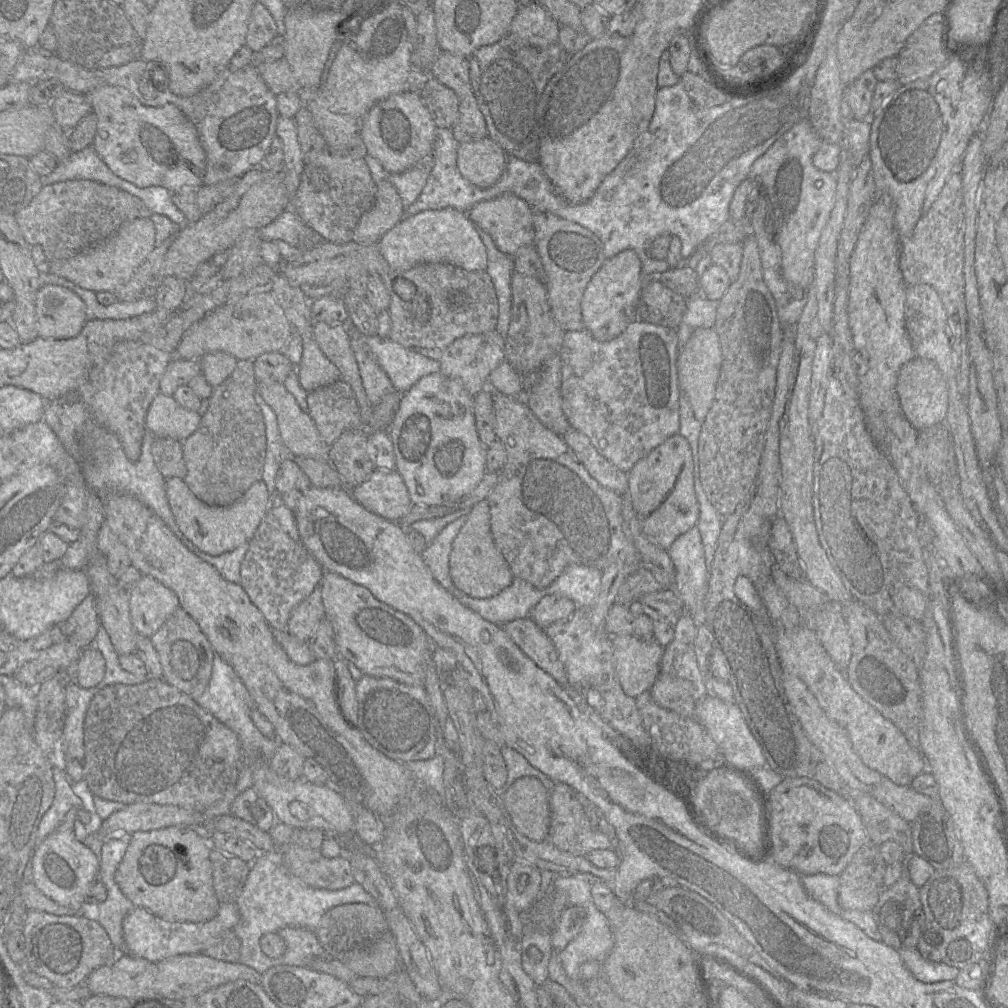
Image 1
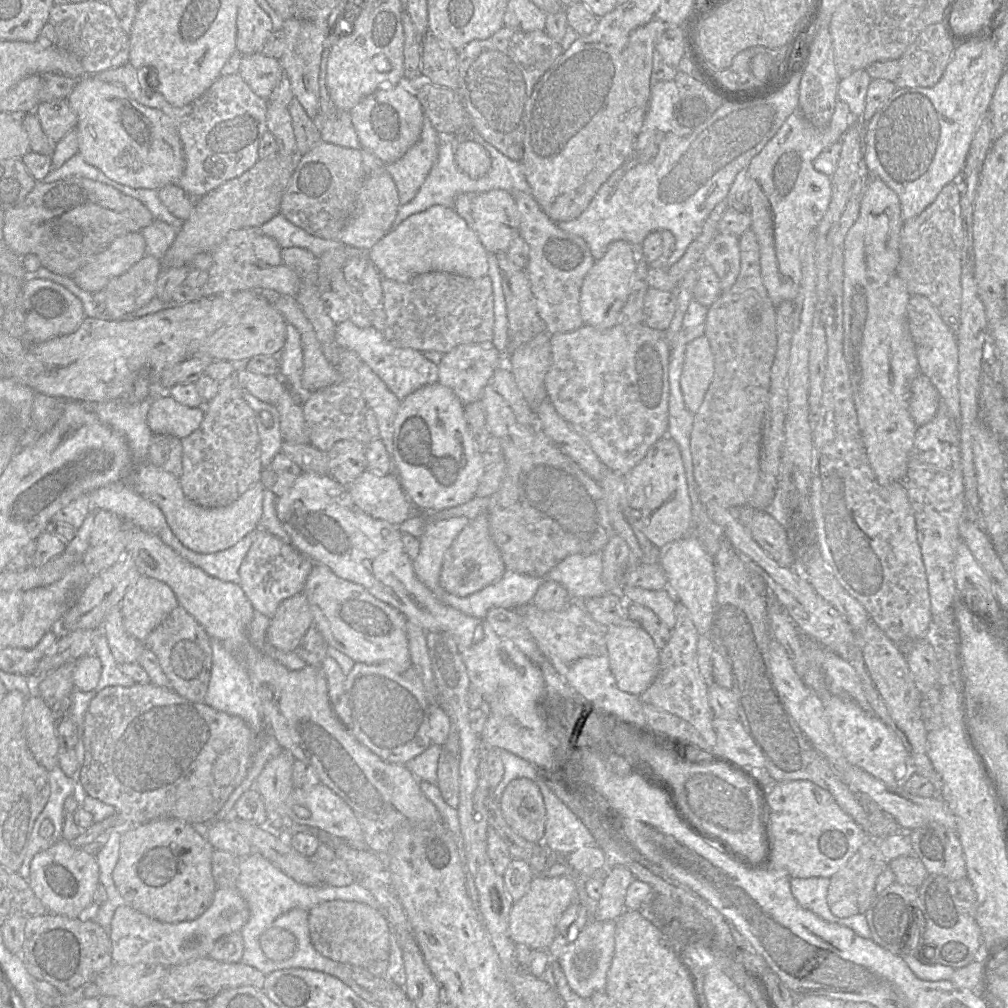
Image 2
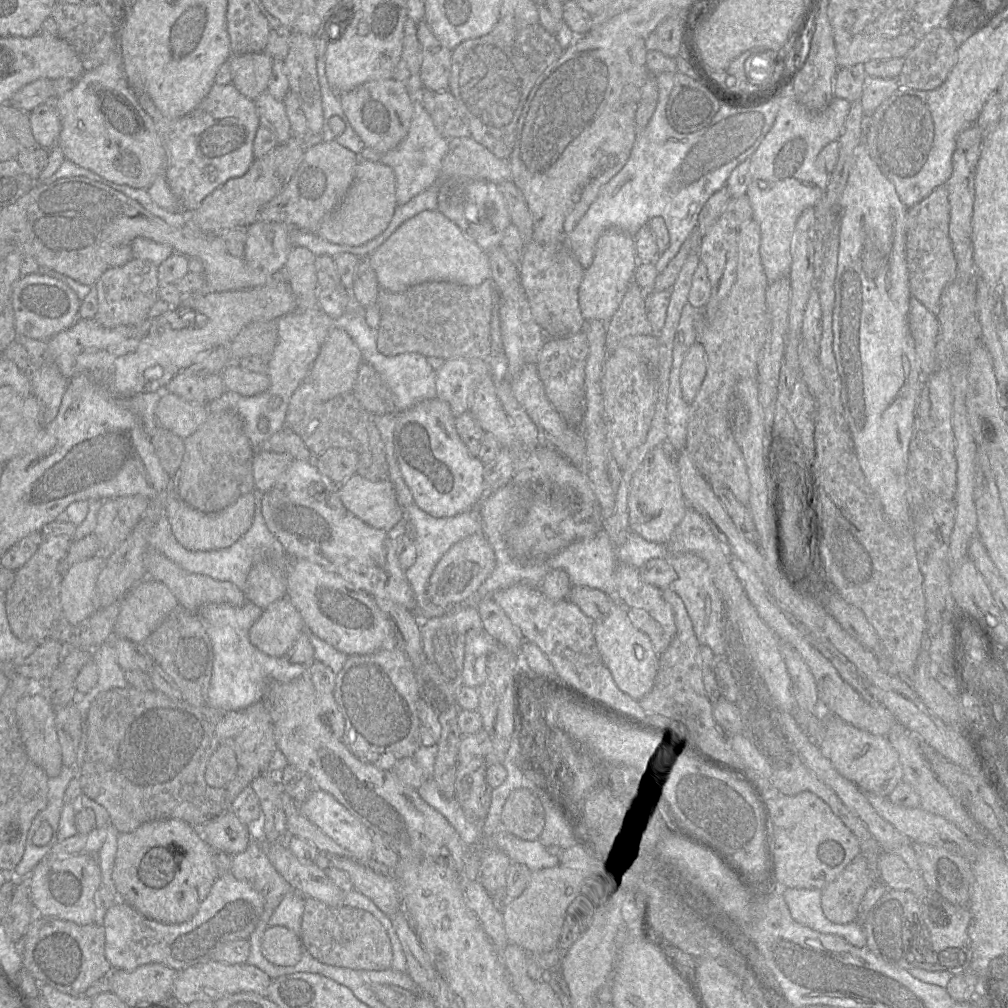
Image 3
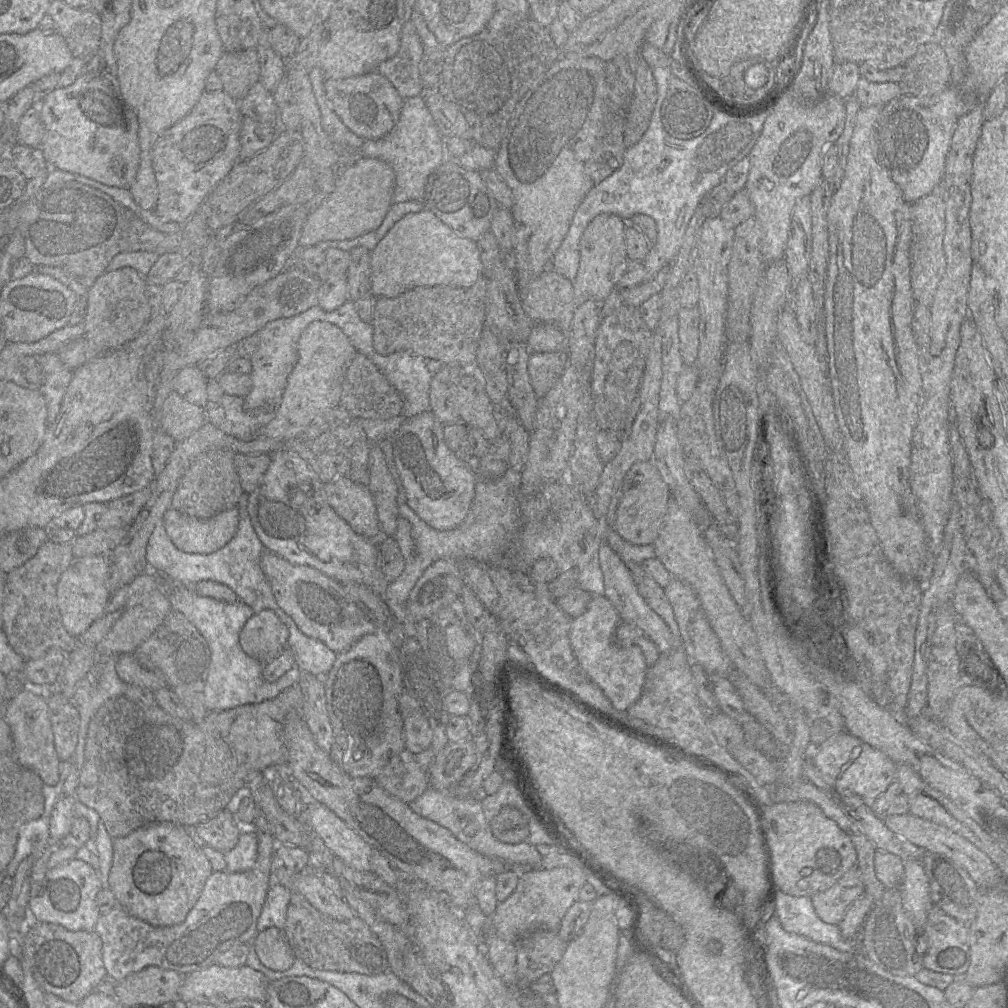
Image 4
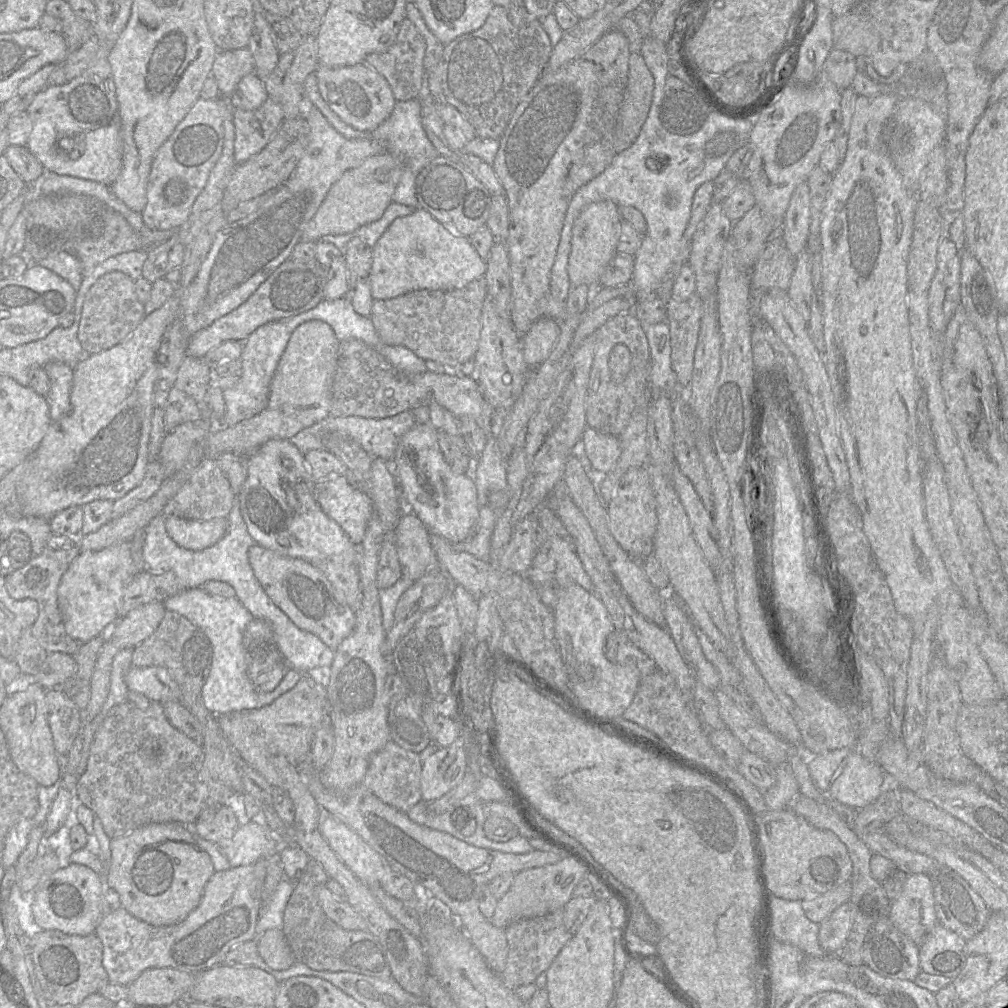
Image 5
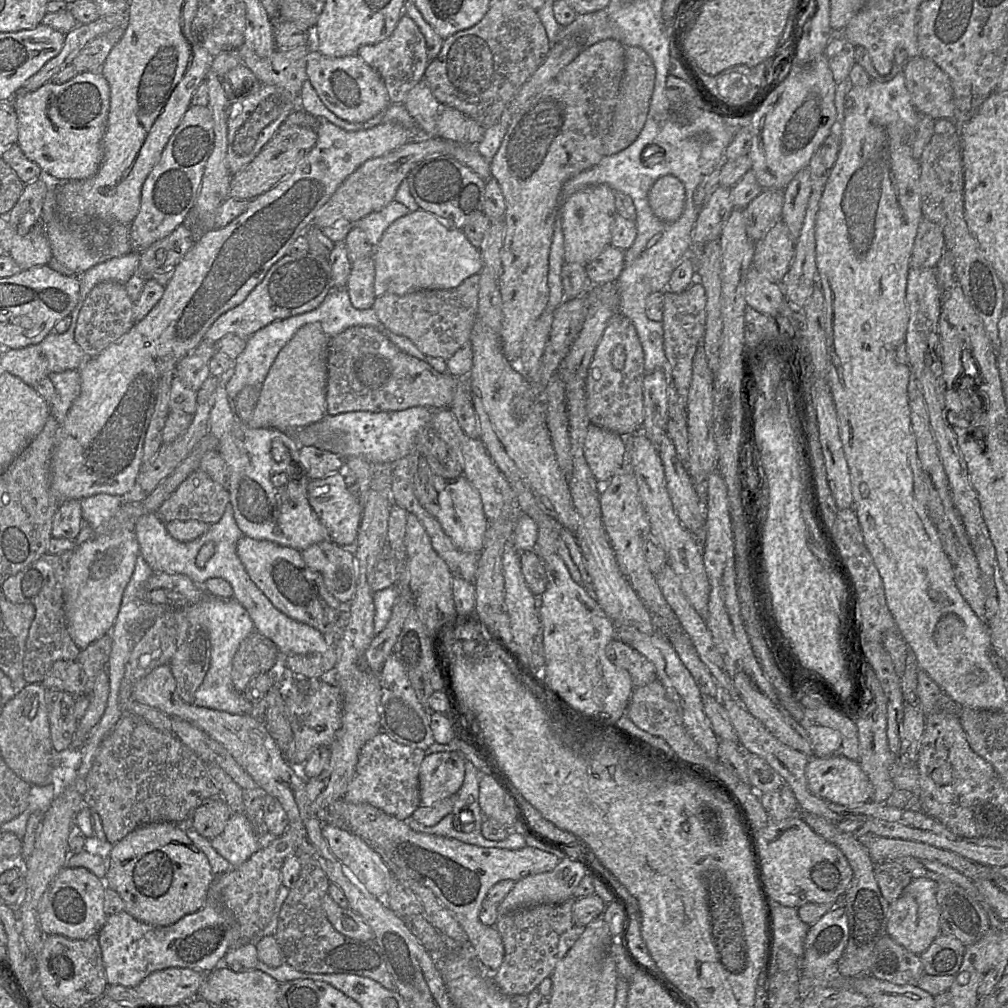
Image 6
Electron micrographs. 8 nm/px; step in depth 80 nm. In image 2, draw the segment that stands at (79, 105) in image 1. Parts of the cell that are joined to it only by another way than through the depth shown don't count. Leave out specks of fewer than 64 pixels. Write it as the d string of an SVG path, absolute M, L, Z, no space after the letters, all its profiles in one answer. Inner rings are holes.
M67 99L39 103L34 110L43 132L54 142L59 142L72 129L75 129L77 115Z

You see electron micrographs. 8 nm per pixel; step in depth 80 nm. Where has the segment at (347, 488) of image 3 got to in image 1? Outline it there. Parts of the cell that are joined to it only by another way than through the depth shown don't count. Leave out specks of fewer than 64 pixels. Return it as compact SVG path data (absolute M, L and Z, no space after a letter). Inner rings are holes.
M375 470L366 481L353 487L349 493L367 510L394 522L405 517L413 505L404 480L396 470Z

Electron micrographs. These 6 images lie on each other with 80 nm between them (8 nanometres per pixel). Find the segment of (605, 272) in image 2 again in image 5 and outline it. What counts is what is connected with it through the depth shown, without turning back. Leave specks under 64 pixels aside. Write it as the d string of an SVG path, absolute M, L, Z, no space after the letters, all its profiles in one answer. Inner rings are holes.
M605 200L585 206L572 226L571 251L568 259L568 275L572 286L581 284L599 286L599 278L617 251L622 217L616 203Z

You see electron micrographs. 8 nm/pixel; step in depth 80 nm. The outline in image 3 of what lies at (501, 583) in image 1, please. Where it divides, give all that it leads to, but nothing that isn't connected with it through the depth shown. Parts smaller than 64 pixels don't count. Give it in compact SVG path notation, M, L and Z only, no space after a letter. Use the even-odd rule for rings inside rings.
M483 532L470 535L453 544L438 561L428 581L427 597L441 607L463 602L476 593L495 566L494 550Z

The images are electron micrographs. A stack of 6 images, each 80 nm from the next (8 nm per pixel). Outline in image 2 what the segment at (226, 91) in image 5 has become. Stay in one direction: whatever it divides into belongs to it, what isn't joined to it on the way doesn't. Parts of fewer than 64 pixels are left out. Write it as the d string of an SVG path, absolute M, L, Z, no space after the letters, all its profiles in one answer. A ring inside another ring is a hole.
M262 52L242 56L238 74L256 95L264 99L269 99L274 87L285 76L280 60Z

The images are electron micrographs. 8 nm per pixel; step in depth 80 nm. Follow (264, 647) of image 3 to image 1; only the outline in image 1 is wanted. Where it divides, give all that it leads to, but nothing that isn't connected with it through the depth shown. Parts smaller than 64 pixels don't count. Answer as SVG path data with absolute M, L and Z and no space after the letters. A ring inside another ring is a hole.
M317 587L292 611L287 625L287 632L301 641L307 641L316 626L324 620L325 611L321 592Z

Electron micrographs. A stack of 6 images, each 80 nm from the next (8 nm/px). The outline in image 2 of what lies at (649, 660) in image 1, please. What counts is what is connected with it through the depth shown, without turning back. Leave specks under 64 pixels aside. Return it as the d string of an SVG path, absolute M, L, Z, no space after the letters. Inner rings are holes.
M626 623L607 627L606 646L610 669L618 688L640 696L653 683L659 667L659 649L651 636L639 625Z

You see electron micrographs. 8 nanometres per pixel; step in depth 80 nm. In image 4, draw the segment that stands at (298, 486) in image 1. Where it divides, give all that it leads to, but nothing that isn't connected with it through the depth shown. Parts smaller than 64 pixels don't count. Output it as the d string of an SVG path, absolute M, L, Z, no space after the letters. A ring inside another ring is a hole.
M235 454L235 469L240 478L242 489L251 493L259 485L272 460L271 454L242 455Z

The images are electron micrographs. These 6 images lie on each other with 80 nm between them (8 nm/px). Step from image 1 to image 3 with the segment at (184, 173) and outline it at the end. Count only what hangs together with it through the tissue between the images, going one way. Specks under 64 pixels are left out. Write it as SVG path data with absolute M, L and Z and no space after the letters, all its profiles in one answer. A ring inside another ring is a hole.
M118 49L113 51L100 66L84 72L72 89L53 102L61 121L57 145L61 148L66 160L91 170L113 183L133 188L148 189L158 175L165 174L166 152L164 146L152 118L141 107L137 94L127 83Z

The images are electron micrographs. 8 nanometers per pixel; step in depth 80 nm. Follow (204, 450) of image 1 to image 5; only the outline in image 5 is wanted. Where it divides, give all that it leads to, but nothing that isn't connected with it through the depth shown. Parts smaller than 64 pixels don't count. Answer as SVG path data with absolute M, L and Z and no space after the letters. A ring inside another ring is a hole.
M205 459L194 470L189 479L168 501L162 510L164 517L209 521L215 518L227 518L236 493L215 459Z

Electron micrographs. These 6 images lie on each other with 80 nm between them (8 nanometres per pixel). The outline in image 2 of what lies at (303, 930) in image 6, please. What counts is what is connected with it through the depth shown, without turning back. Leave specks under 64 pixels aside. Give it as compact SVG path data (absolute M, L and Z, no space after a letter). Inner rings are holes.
M341 900L322 902L308 911L308 926L311 943L326 958L359 967L388 961L390 926L377 909L364 903Z

